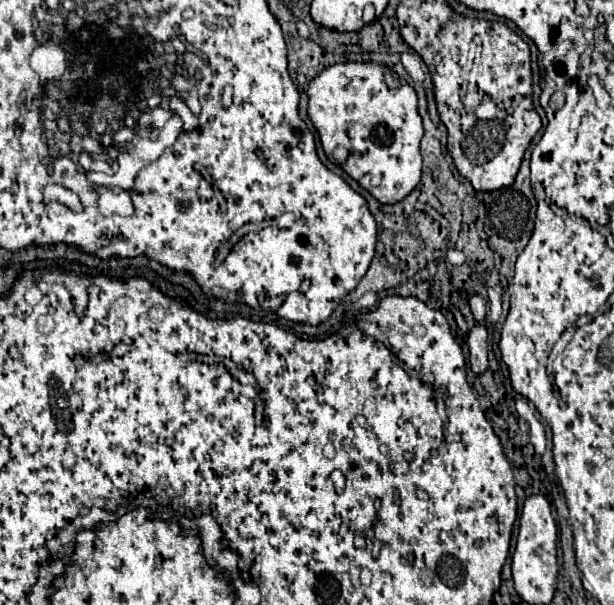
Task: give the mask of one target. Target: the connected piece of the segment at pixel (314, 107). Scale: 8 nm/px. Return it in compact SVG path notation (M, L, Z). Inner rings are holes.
M338 63L324 69L308 89L308 117L314 123L324 153L332 159L332 151L336 147L346 147L348 159L342 169L358 181L374 199L382 205L394 205L402 201L410 191L420 183L422 173L422 155L420 155L420 139L422 139L422 119L418 115L418 99L414 89L400 79L396 73L388 71L380 63Z

